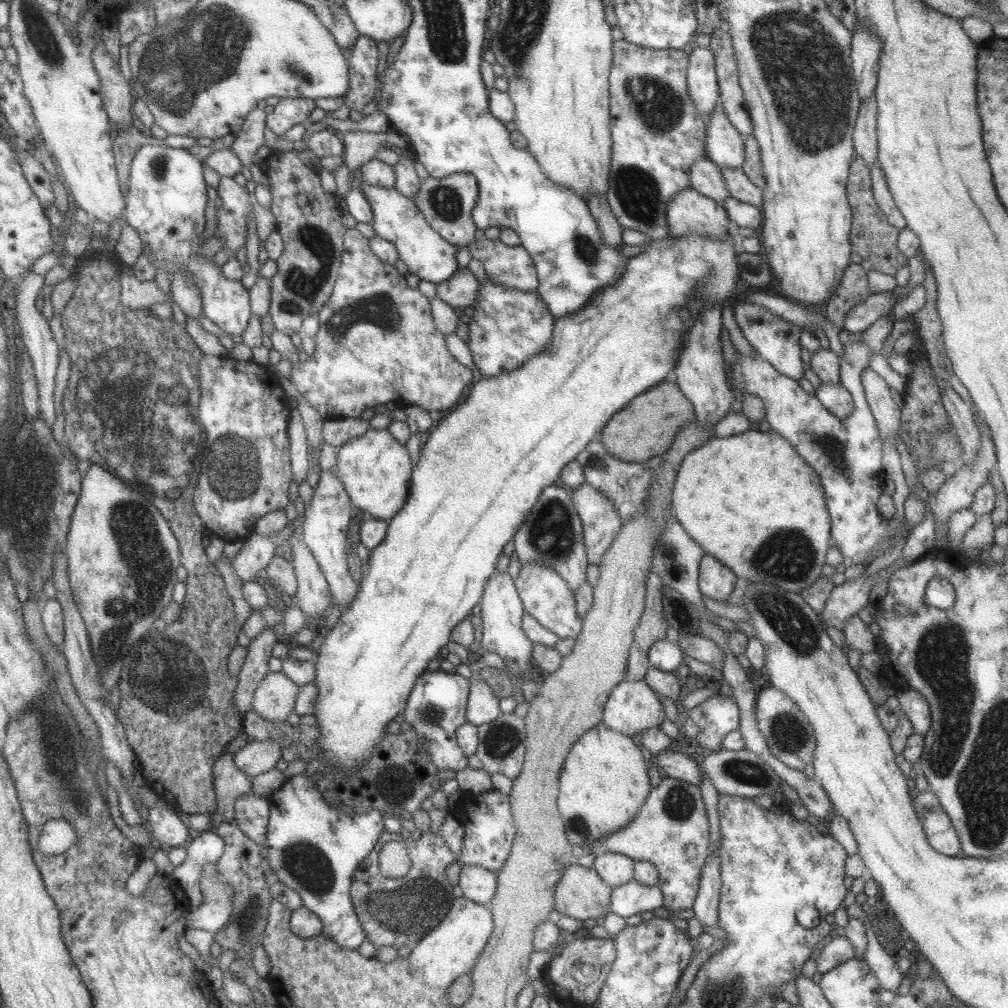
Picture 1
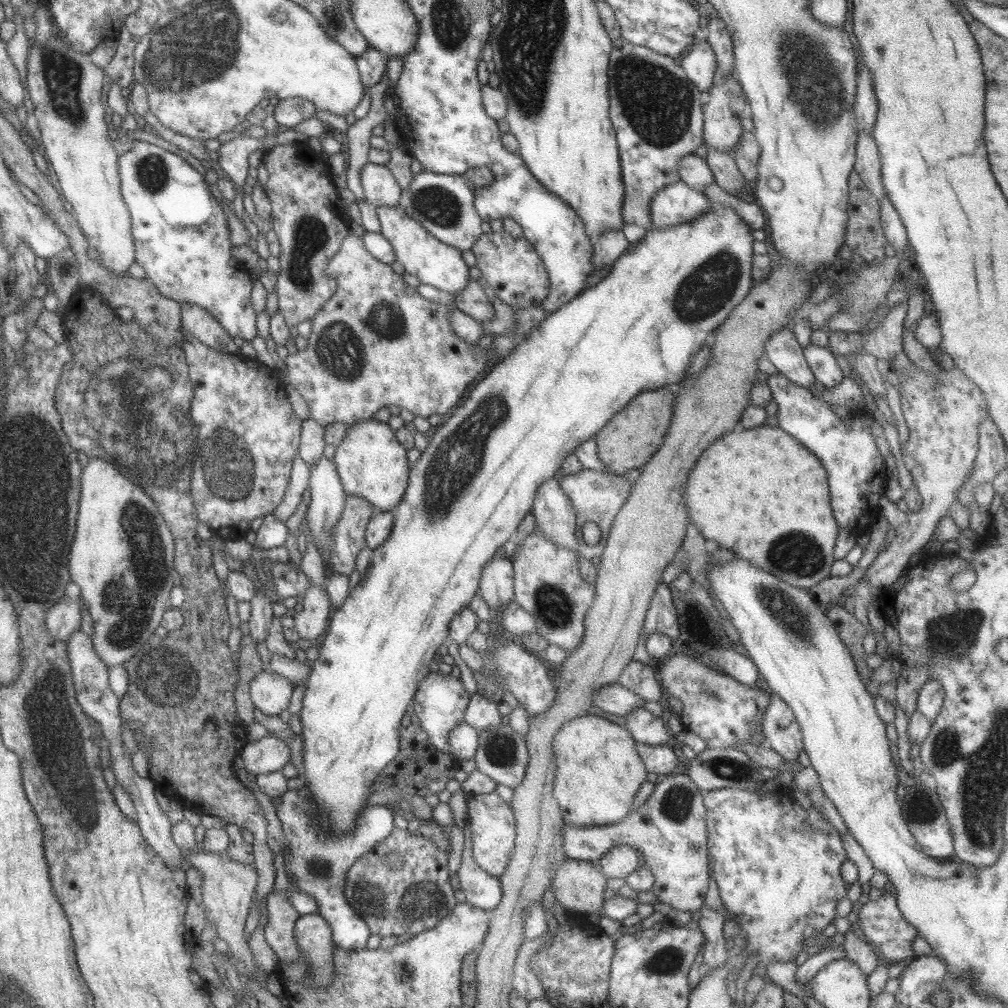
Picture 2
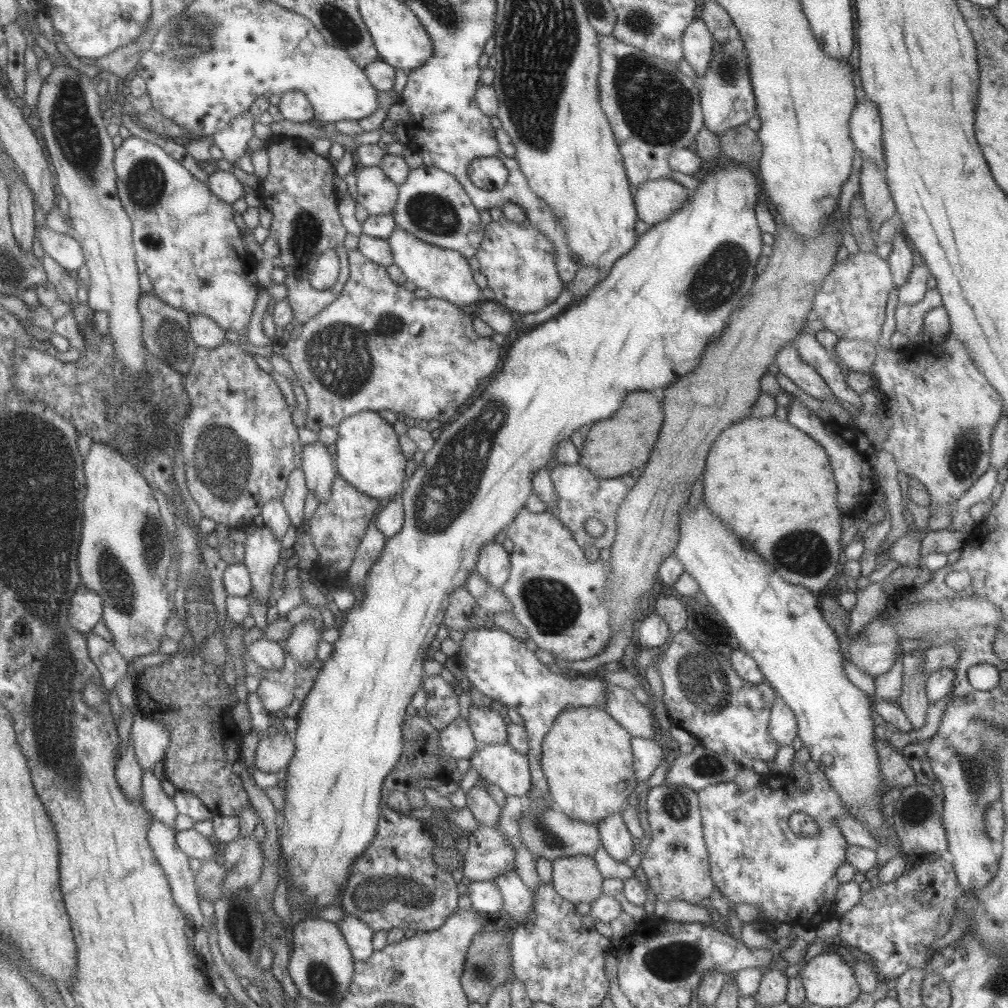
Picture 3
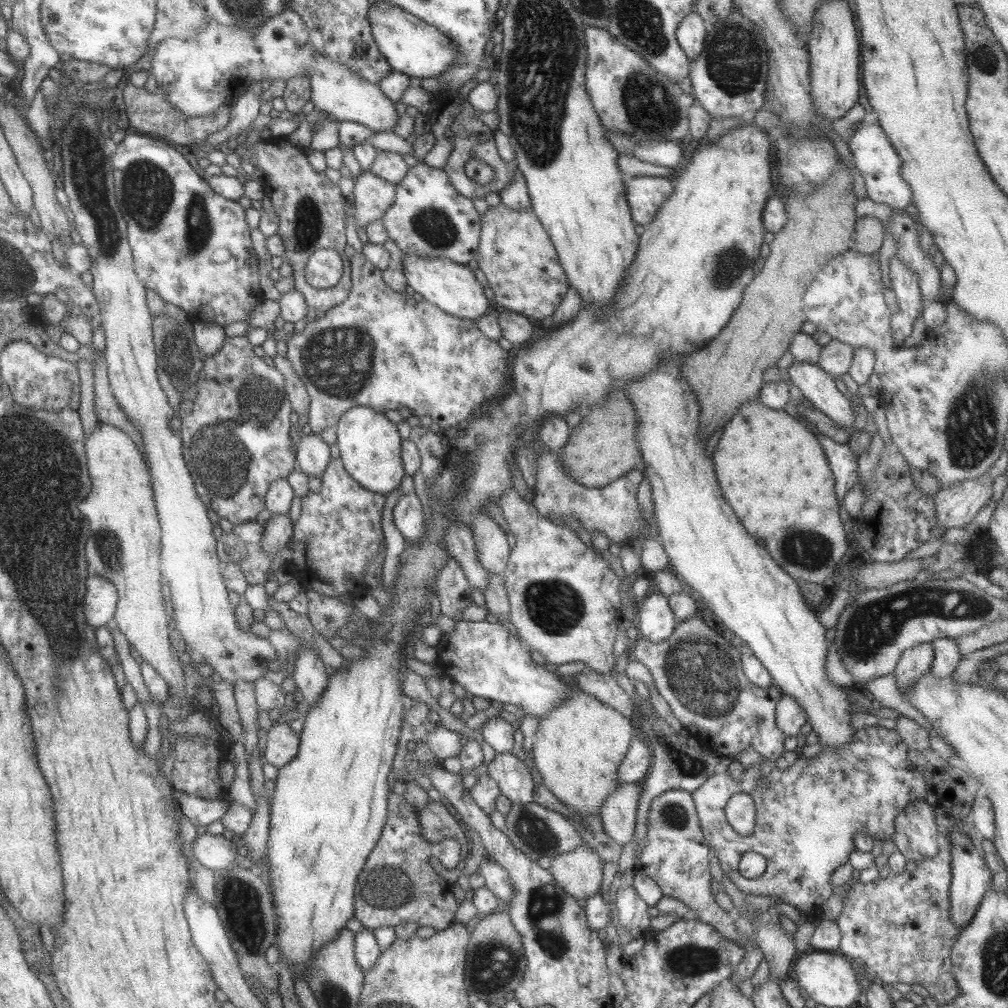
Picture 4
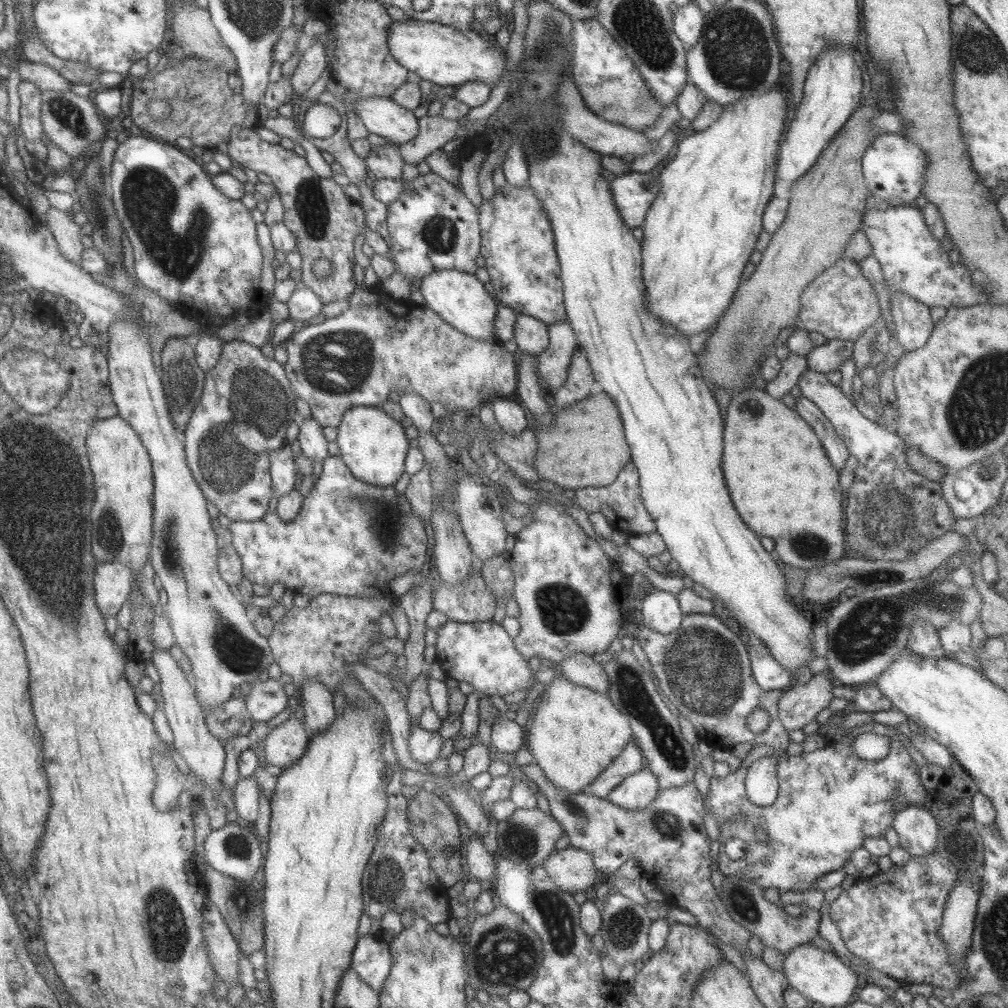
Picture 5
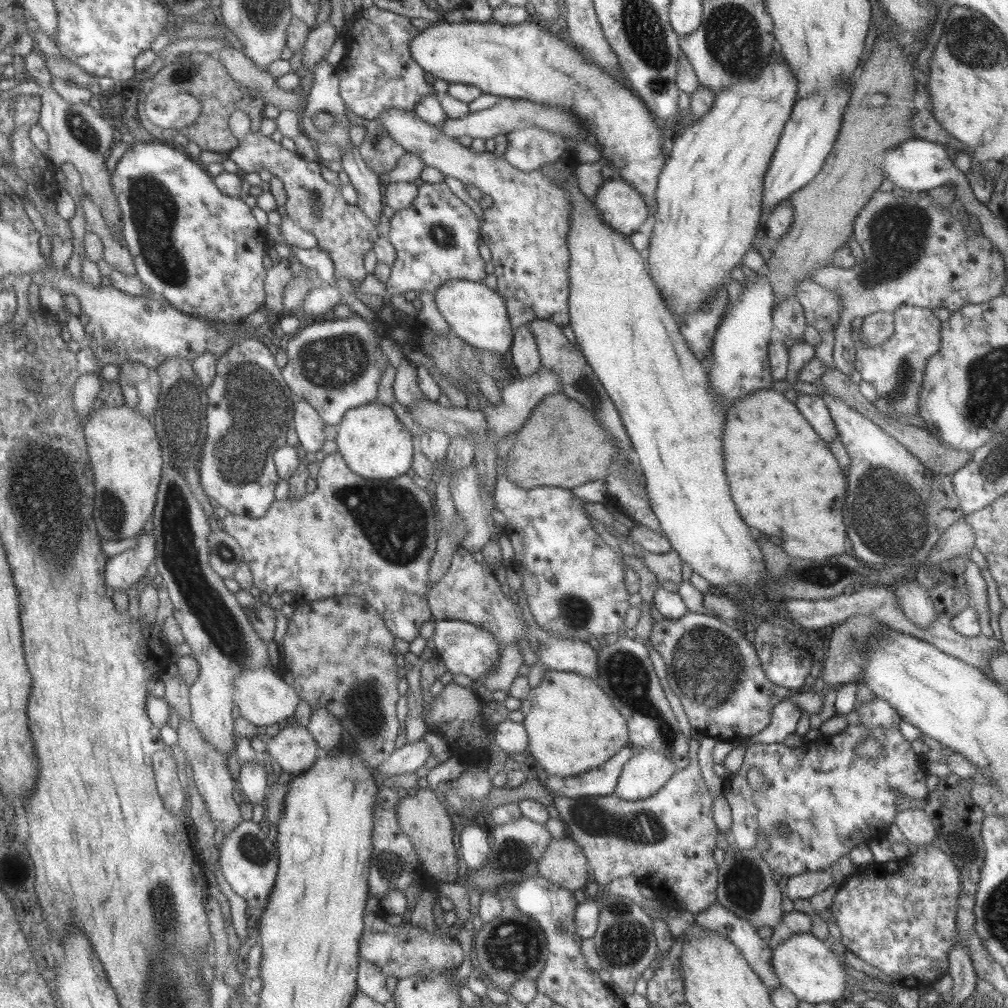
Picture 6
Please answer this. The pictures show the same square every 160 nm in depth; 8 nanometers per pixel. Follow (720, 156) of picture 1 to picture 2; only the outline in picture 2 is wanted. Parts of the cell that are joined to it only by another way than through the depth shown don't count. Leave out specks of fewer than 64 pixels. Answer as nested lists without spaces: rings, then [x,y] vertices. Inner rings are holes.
[[[733,76],[707,91],[709,101],[702,107],[703,148],[730,153],[742,134],[742,110],[745,104],[743,90]]]

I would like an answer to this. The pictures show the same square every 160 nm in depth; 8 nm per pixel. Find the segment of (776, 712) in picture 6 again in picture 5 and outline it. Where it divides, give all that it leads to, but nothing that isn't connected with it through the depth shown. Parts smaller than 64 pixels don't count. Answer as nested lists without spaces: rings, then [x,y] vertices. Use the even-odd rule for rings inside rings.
[[[823,670],[812,673],[804,684],[795,682],[782,691],[778,700],[777,718],[787,732],[802,729],[814,721],[830,700],[831,688],[835,685],[830,672]]]

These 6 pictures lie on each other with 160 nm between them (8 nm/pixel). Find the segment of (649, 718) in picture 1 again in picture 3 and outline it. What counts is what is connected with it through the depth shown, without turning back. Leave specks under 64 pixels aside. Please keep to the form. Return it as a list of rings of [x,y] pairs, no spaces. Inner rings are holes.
[[[481,626],[463,632],[454,661],[465,673],[471,687],[475,687],[483,696],[497,700],[501,705],[515,708],[519,713],[528,735],[526,755],[533,771],[528,795],[541,799],[548,807],[553,808],[548,782],[540,768],[543,737],[553,725],[554,719],[566,708],[604,706],[606,686],[602,677],[596,674],[579,675],[565,672],[554,674],[547,669],[547,665],[539,662],[529,643],[514,638],[495,626],[489,629]]]

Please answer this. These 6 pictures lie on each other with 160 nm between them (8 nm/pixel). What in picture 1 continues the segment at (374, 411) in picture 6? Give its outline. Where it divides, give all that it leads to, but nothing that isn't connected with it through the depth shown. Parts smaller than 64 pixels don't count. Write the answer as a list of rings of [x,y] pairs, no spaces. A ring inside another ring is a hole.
[[[369,427],[361,436],[338,447],[337,476],[352,504],[371,518],[388,521],[401,510],[408,495],[413,464],[407,449],[397,442],[387,429]]]

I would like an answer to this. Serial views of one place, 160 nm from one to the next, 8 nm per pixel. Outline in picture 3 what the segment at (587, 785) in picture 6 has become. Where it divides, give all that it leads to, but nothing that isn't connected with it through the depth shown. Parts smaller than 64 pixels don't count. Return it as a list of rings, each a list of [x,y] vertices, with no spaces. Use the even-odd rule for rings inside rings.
[[[632,737],[630,747],[633,755],[632,767],[638,780],[646,781],[667,756],[656,738]]]

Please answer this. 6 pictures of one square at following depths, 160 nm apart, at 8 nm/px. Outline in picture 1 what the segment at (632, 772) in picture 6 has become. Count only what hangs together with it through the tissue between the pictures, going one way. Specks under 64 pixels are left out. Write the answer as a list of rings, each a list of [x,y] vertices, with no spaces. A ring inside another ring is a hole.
[[[607,851],[595,856],[592,868],[605,884],[616,887],[633,879],[634,864],[627,856]]]

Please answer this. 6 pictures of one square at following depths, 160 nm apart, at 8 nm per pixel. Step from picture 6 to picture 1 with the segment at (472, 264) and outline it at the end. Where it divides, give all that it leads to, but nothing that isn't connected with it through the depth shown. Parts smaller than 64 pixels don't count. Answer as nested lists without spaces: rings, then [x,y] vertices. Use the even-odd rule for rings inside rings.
[[[454,173],[439,179],[428,176],[419,182],[419,192],[413,202],[418,211],[428,220],[431,228],[448,244],[462,248],[474,239],[476,231],[471,211],[478,195],[477,180],[466,173]]]

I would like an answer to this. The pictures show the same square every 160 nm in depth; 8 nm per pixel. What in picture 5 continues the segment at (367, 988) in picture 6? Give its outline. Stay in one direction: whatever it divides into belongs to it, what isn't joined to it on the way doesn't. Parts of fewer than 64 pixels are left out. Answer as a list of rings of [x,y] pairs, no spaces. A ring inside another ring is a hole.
[[[369,934],[359,936],[350,959],[350,967],[378,994],[390,969],[387,944]]]

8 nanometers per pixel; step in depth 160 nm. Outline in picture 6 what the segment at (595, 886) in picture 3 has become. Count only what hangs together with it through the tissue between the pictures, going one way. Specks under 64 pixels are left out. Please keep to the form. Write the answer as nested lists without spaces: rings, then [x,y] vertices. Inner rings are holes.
[[[569,836],[552,838],[537,862],[537,874],[565,890],[574,892],[590,881],[588,863],[580,846]]]

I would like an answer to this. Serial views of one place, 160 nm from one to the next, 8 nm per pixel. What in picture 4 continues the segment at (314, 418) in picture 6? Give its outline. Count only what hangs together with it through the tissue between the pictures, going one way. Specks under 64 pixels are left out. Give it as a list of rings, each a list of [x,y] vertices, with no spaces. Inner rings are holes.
[[[310,433],[300,436],[295,460],[297,468],[305,476],[321,477],[330,459],[328,445],[320,439],[319,434]]]

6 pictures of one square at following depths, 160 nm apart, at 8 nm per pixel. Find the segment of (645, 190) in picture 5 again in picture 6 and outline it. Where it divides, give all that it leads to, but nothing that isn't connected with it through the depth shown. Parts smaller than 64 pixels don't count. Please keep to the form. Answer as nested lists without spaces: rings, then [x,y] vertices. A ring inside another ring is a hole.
[[[618,177],[604,179],[592,200],[598,216],[623,236],[635,233],[651,212],[642,194]]]

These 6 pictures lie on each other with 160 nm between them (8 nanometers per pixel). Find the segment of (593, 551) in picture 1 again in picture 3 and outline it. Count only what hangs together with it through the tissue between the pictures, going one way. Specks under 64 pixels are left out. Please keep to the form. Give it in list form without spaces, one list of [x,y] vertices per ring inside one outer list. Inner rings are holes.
[[[559,464],[549,471],[551,482],[554,486],[556,500],[547,505],[547,510],[555,515],[561,524],[572,532],[573,540],[579,548],[594,546],[597,549],[609,548],[615,536],[616,512],[618,504],[626,498],[629,489],[634,485],[630,474],[615,478],[597,478],[587,467],[579,464]],[[587,518],[600,520],[605,527],[604,533],[599,538],[589,536],[584,529]]]

